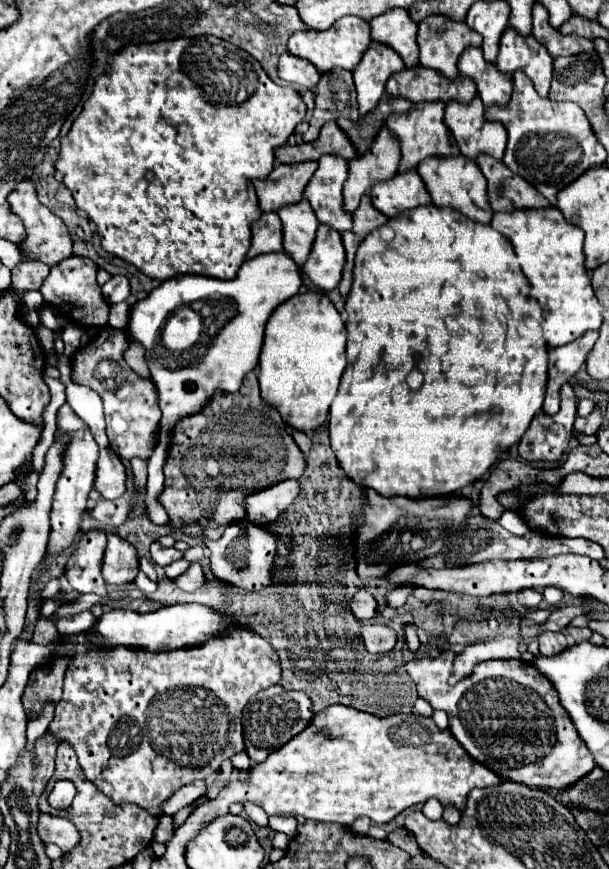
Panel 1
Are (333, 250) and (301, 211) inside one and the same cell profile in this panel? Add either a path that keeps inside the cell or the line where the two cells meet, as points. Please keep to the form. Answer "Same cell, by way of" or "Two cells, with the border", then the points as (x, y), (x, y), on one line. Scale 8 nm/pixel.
Two cells, with the border (301, 267), (305, 264), (305, 261), (308, 259), (313, 241), (316, 237), (316, 232), (318, 231), (318, 228), (320, 227), (321, 223)

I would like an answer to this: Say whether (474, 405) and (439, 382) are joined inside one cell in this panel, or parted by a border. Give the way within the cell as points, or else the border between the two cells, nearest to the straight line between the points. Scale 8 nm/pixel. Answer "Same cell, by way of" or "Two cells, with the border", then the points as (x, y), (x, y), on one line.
Same cell, by way of (457, 393)

